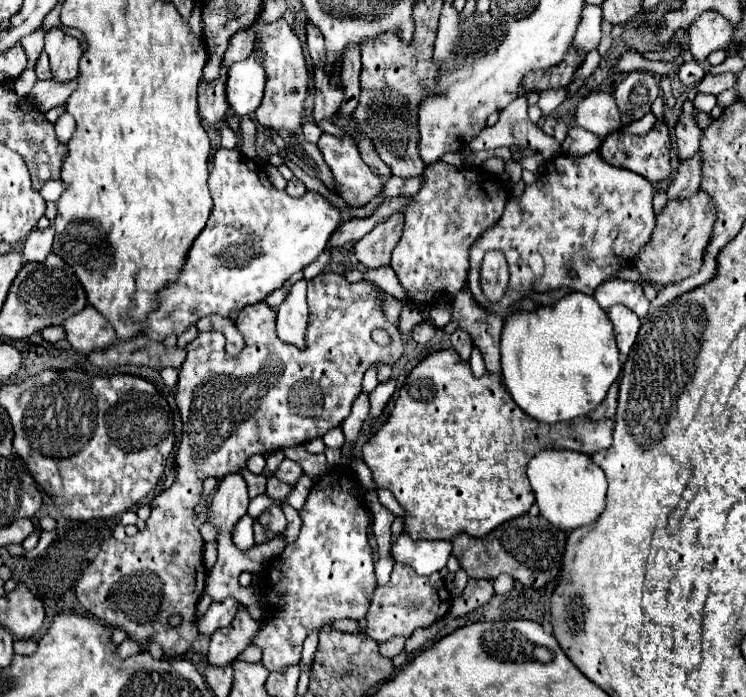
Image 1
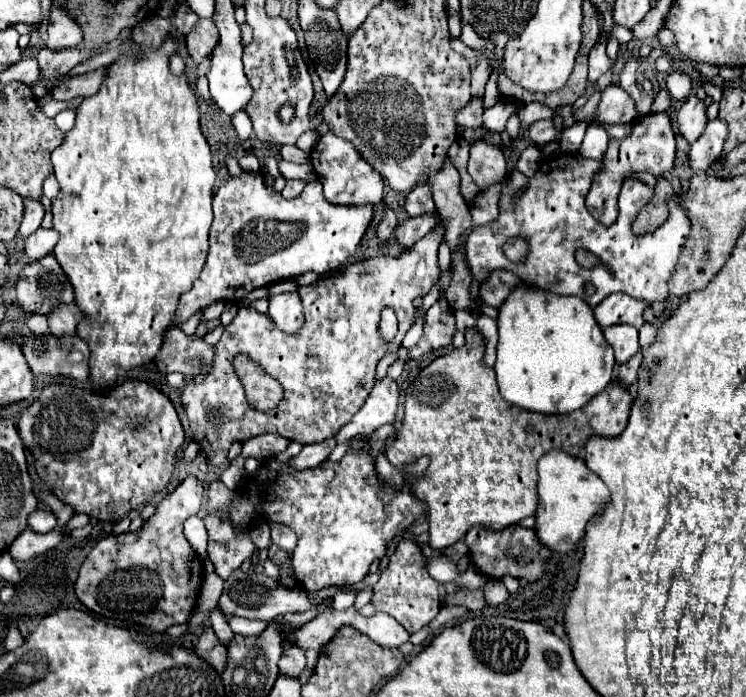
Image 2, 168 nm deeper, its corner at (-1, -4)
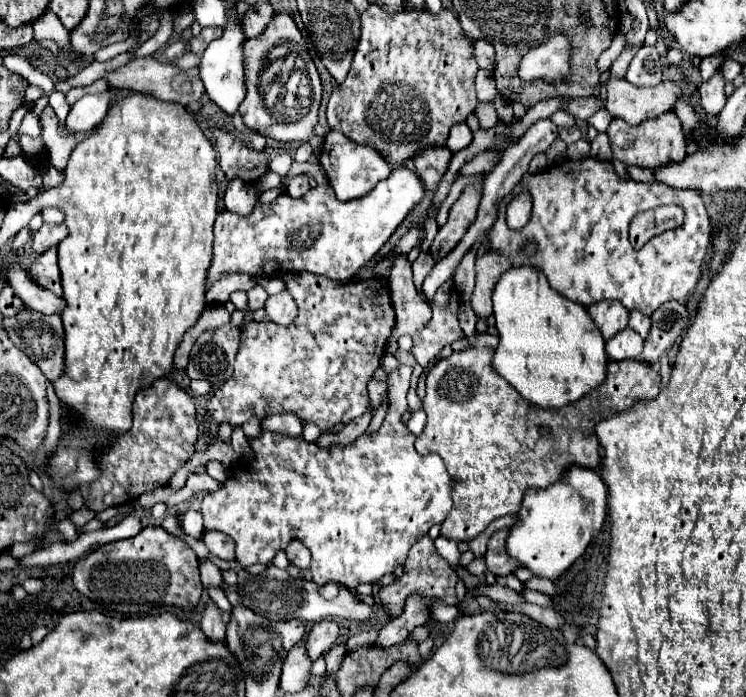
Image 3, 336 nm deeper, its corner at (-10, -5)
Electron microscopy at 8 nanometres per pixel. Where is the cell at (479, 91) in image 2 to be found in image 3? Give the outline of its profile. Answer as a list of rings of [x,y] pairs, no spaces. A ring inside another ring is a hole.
[[[479,103],[477,109],[475,109],[477,117],[479,117],[479,123],[483,129],[491,129],[499,119],[497,119],[497,113],[495,113],[495,107],[493,103]]]

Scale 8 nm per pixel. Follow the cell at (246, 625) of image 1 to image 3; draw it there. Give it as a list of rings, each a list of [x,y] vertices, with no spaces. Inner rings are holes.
[[[209,589],[207,591],[209,593],[209,597],[211,597],[211,601],[221,609],[221,611],[227,611],[227,613],[231,613],[231,603],[227,601],[227,597],[225,597],[225,593],[223,593],[223,589]]]

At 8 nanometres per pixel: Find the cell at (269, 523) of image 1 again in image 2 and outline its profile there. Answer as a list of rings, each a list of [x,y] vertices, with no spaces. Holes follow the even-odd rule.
[[[280,524],[272,526],[272,542],[280,550],[284,550],[288,554],[292,554],[294,548],[296,548],[296,536],[294,536],[294,532],[290,528],[286,528],[286,526],[280,526]]]

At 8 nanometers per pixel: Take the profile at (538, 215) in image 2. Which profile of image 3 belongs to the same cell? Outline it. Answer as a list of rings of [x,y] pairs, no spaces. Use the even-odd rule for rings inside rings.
[[[583,159],[583,161],[565,161],[561,165],[553,165],[547,171],[541,173],[525,173],[523,175],[523,185],[525,189],[533,191],[533,215],[531,221],[519,229],[513,231],[505,223],[505,207],[507,201],[501,201],[501,207],[497,211],[495,225],[489,229],[487,239],[493,251],[503,253],[513,267],[535,267],[541,269],[551,283],[555,291],[561,295],[589,307],[597,301],[609,299],[609,301],[621,301],[627,309],[637,309],[645,315],[651,315],[655,309],[659,309],[663,303],[677,299],[679,303],[685,303],[685,297],[695,289],[701,273],[701,263],[707,255],[707,247],[711,243],[711,219],[705,211],[703,199],[697,191],[687,191],[687,189],[673,189],[663,183],[637,183],[637,181],[621,181],[615,171],[611,161],[603,159]],[[665,203],[675,203],[685,211],[685,223],[683,227],[665,231],[663,235],[653,237],[647,241],[639,251],[631,247],[629,243],[629,223],[639,211],[653,209],[657,205]],[[535,239],[539,243],[537,255],[527,257],[521,249],[525,241]]]

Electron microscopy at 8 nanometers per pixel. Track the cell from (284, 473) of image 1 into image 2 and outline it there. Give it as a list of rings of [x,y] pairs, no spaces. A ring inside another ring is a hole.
[[[332,436],[332,438],[326,438],[326,440],[322,440],[322,442],[314,442],[314,444],[304,444],[304,448],[302,448],[302,452],[298,454],[298,456],[294,456],[292,460],[290,460],[290,464],[294,466],[294,468],[298,468],[298,470],[302,470],[302,468],[314,468],[314,466],[318,466],[318,464],[322,464],[328,456],[330,456],[330,452],[336,448],[336,438]]]

